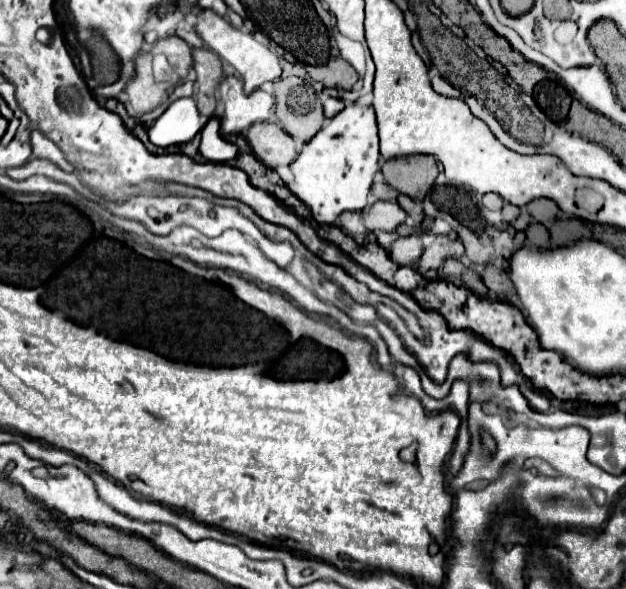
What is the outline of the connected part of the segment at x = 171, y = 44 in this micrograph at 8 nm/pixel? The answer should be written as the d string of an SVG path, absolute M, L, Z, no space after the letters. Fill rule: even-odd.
M166 37L156 43L156 53L164 53L168 57L168 63L174 67L174 75L178 81L186 79L188 69L192 65L192 49L190 45L180 37Z

